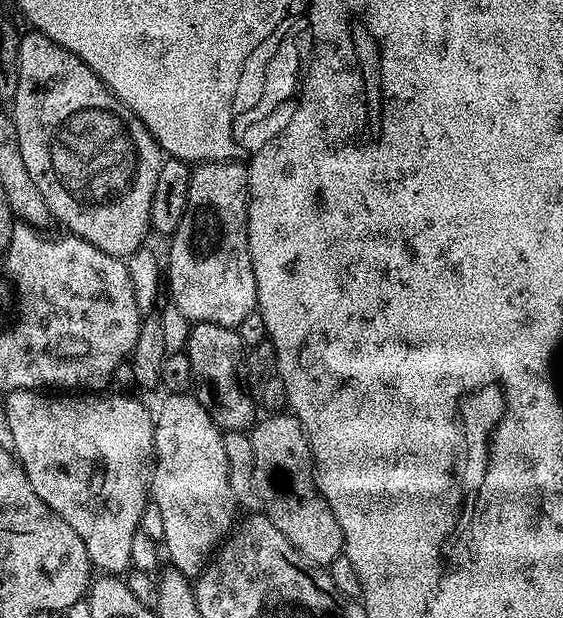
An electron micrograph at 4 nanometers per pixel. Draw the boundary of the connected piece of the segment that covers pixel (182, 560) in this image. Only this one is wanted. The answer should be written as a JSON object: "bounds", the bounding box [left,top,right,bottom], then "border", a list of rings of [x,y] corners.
{"bounds":[150,394,238,578],"border":[[[168,394],[155,413],[156,446],[154,467],[150,472],[150,500],[160,515],[160,528],[164,531],[162,548],[170,559],[171,567],[183,576],[195,578],[208,567],[210,557],[237,523],[238,505],[228,477],[226,450],[222,446],[224,432],[213,422],[210,414],[192,394]]]}

